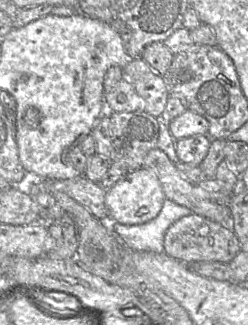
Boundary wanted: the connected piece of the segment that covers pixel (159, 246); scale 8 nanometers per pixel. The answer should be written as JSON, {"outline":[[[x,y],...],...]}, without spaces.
{"outline":[[[165,199],[163,207],[156,218],[138,225],[123,225],[110,222],[111,231],[126,248],[136,251],[164,253],[164,235],[177,220],[192,214],[185,206]]]}

